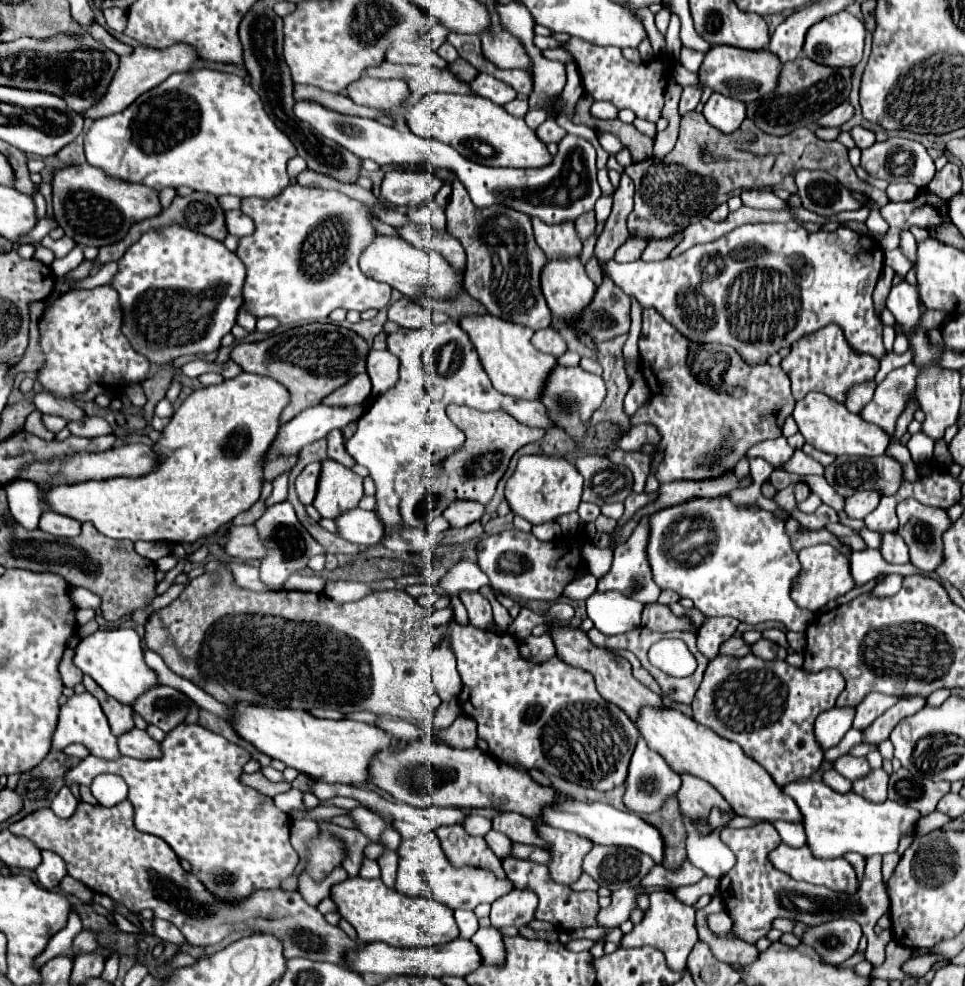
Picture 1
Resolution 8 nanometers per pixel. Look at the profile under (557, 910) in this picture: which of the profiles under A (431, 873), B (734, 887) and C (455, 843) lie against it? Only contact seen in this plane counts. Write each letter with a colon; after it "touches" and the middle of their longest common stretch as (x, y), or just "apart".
A: touches (511, 881)
B: apart
C: touches (503, 868)

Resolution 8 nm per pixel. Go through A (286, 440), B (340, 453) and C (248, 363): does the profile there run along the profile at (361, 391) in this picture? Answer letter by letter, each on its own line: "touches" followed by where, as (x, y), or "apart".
A: touches (342, 405)
B: apart
C: touches (343, 384)

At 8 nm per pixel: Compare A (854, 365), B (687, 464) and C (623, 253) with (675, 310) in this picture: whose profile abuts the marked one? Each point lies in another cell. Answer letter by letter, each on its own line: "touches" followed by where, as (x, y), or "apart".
A: touches (843, 336)
B: touches (702, 342)
C: touches (626, 262)

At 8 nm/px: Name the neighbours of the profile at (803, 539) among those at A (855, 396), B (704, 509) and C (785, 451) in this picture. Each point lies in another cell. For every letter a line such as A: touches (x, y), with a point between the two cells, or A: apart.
A: apart
B: touches (789, 538)
C: apart

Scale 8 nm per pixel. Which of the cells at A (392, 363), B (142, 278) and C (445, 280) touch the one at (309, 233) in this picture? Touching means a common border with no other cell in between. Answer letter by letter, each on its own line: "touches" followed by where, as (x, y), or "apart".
A: apart
B: touches (244, 276)
C: touches (369, 276)

